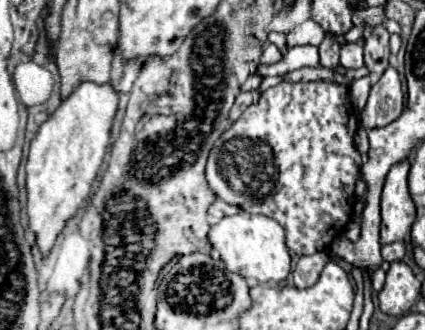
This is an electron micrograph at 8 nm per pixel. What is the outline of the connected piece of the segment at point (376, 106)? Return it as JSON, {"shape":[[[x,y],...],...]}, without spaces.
{"shape":[[[390,66],[370,90],[368,102],[362,110],[362,128],[378,128],[394,122],[404,110],[404,92],[398,72]]]}

